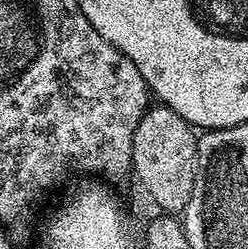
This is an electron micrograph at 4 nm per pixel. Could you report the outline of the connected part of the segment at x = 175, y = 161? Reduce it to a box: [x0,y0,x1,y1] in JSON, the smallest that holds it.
[131,105,198,216]

